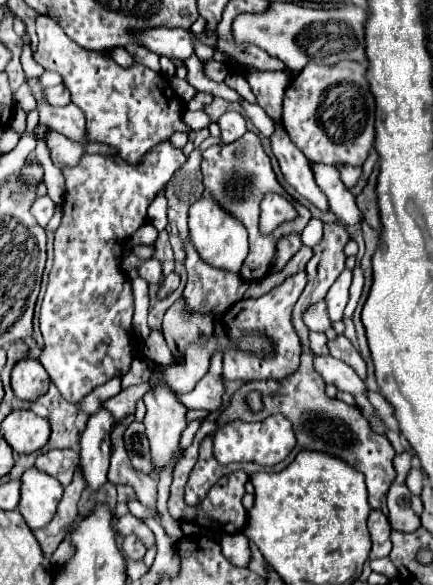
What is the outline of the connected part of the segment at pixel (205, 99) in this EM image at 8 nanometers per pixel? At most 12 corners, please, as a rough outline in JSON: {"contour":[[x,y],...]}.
{"contour":[[197,92],[189,100],[187,108],[203,110],[213,102],[207,92]]}

